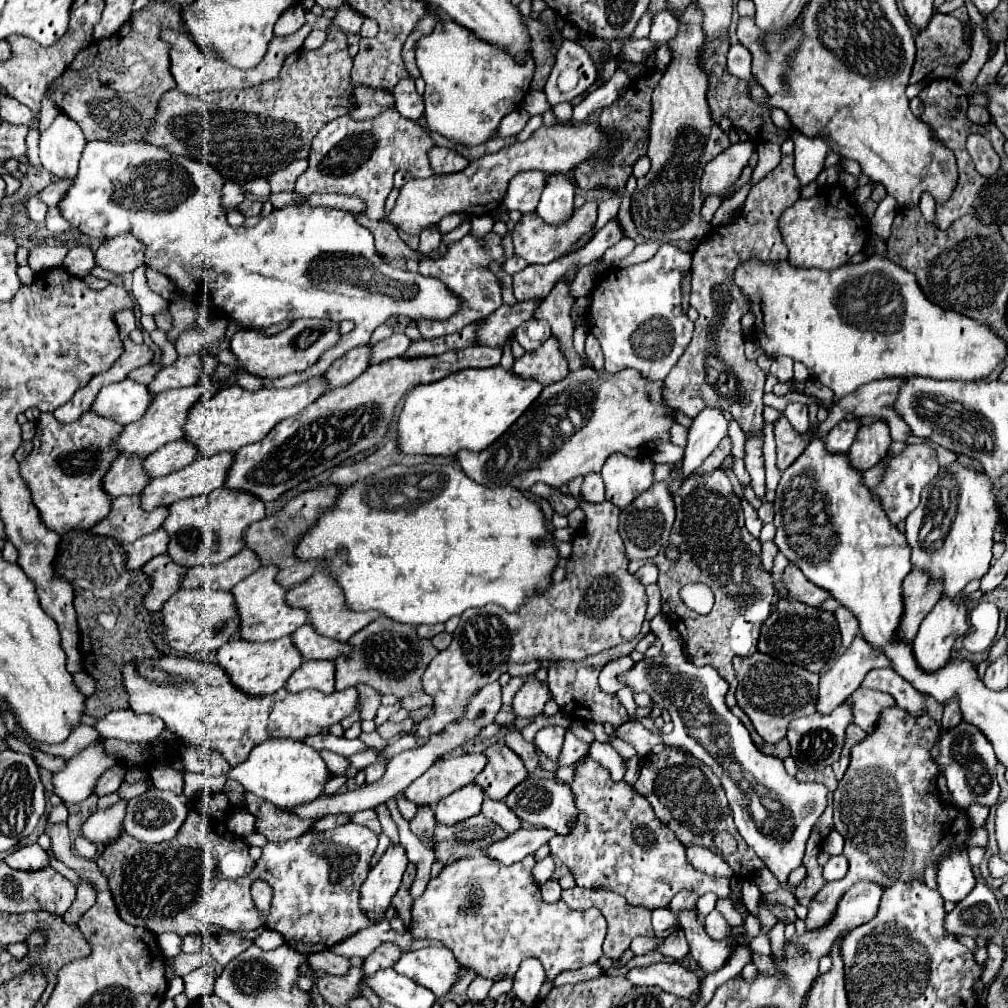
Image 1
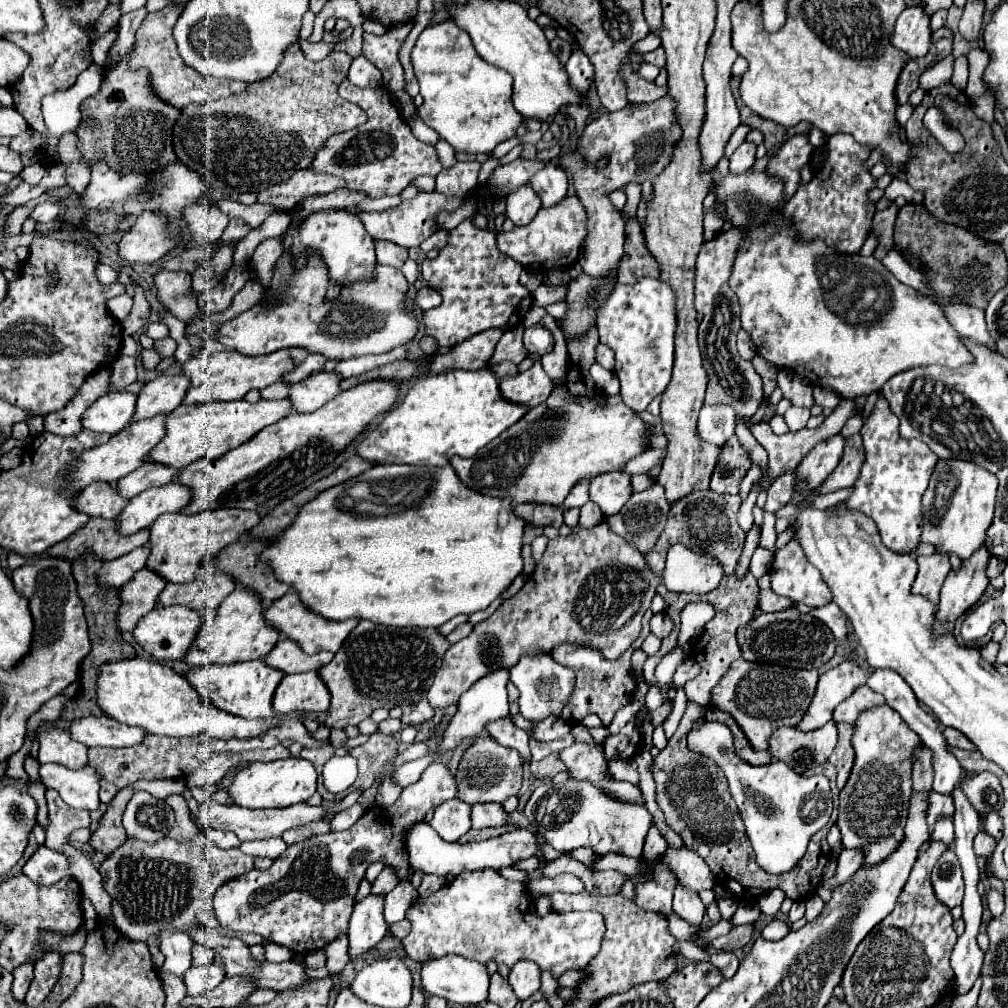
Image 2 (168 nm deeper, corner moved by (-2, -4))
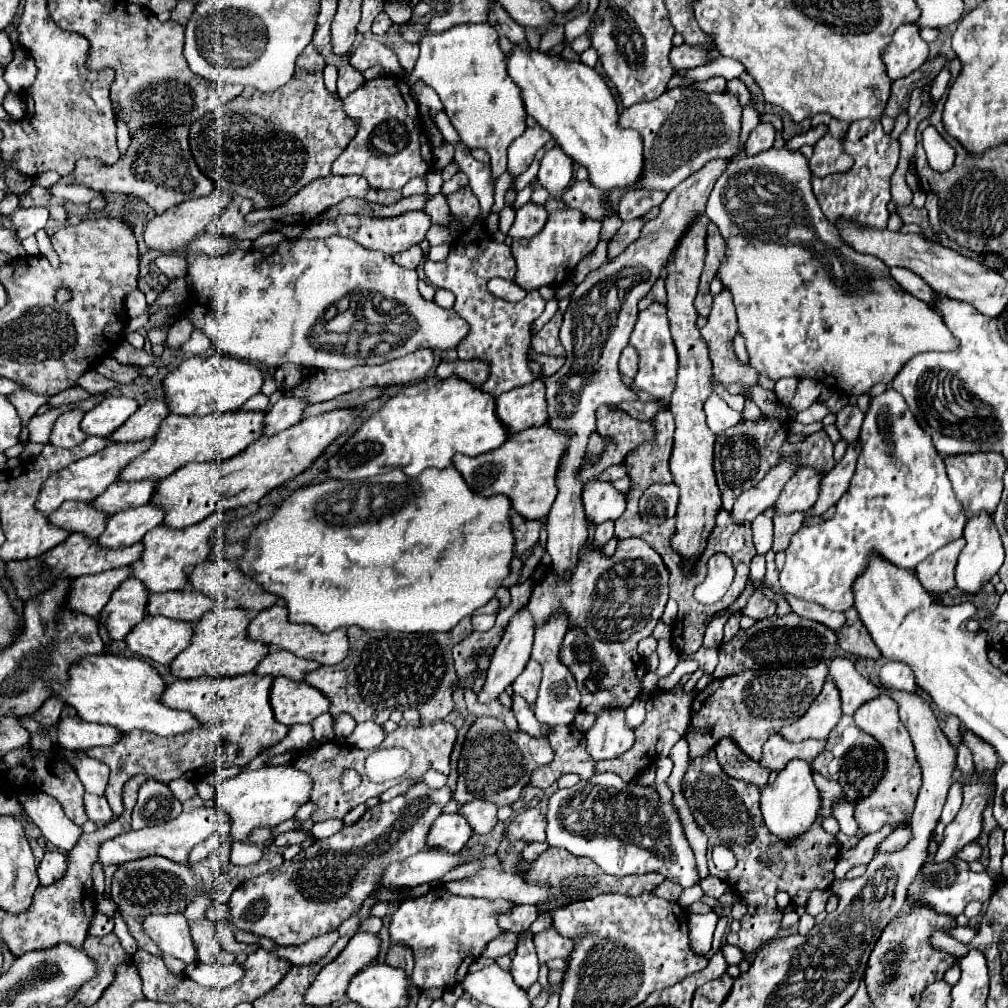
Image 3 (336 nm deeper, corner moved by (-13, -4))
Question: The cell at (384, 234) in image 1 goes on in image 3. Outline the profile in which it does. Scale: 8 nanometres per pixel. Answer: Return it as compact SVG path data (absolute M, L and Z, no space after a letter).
M414 246L414 248L410 248L410 250L404 250L404 252L400 252L400 254L394 254L392 258L394 258L396 264L400 264L400 266L404 266L404 268L416 268L416 266L422 262L424 256L422 256L420 246Z

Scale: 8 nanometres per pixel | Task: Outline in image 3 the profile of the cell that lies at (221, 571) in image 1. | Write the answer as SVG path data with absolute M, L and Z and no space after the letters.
M188 588L182 592L152 594L148 602L148 614L162 614L188 622L198 622L212 608L216 608L212 598L204 598L204 594L196 594L196 590Z

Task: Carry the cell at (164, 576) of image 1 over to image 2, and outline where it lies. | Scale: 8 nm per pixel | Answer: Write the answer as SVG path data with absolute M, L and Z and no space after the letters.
M143 568L135 572L135 576L119 590L121 606L117 612L117 630L131 632L137 620L155 608L157 594L163 588L165 582L161 582L151 570Z

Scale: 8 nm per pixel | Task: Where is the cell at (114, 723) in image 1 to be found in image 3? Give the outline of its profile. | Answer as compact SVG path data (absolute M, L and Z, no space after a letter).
M78 716L62 718L58 722L58 746L68 750L86 752L96 746L112 746L112 742L116 742L120 734L122 732L118 732L114 726L84 722Z

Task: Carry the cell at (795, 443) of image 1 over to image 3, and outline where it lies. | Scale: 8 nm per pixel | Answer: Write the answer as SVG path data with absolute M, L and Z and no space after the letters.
M800 512L774 516L774 546L772 546L774 552L786 550L792 534L800 530L802 520L804 520L804 514L800 514Z

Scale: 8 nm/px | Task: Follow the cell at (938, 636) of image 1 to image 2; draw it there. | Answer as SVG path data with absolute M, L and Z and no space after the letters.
M981 546L973 556L961 562L959 570L951 570L951 574L945 578L945 584L941 588L937 620L933 626L935 634L953 630L955 620L973 604L979 602L979 598L985 592L985 586L989 584L985 576L987 564L989 552L985 546Z

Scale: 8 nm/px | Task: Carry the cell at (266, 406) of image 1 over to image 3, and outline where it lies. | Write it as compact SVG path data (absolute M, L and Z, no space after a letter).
M232 410L228 414L210 414L210 416L182 416L182 414L170 414L162 424L156 434L156 442L152 444L150 450L140 454L136 460L132 460L120 474L120 480L132 482L132 480L144 480L144 478L166 478L178 468L182 468L188 462L212 462L212 460L226 460L242 452L246 446L250 446L254 440L260 438L260 430L264 428L264 414L268 410L260 412L246 412L246 410Z

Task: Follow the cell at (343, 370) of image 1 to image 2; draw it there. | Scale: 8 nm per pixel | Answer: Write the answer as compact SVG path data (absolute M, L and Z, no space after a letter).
M317 372L317 374L311 374L307 380L293 384L289 388L287 398L291 400L291 406L295 412L307 414L323 406L329 398L335 398L341 392L339 384L341 384L341 378L337 378L337 374Z

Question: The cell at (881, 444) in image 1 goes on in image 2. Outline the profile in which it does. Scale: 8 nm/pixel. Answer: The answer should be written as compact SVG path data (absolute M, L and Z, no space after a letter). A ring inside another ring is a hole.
M853 434L845 440L845 450L843 450L843 458L841 458L839 466L819 486L817 494L823 496L823 494L829 494L829 492L835 492L841 488L849 488L857 480L857 474L861 470L863 460L865 460L865 452L861 450L861 436ZM847 446L849 446L849 454L847 454Z

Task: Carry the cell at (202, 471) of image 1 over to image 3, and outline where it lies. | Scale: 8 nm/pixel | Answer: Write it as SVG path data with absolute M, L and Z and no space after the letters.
M152 502L132 510L124 510L108 520L108 526L104 534L98 538L98 542L100 546L106 548L132 546L140 542L146 532L162 524L162 520L164 520L164 512L160 510L160 506L152 506Z

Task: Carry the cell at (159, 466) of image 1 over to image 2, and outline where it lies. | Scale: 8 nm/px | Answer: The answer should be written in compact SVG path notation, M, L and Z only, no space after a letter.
M141 464L137 470L133 470L131 474L123 476L121 480L117 480L117 492L131 500L133 496L141 494L147 488L153 486L163 486L169 484L177 478L177 470L169 468L169 466L153 466L153 464Z

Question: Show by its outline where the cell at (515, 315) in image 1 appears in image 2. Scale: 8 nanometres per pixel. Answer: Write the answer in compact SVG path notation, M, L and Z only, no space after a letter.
M497 328L485 330L481 334L471 336L463 344L451 348L449 352L435 354L429 364L429 374L439 374L447 368L465 368L465 370L487 368L501 334L503 330Z

